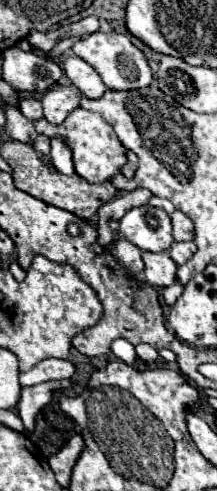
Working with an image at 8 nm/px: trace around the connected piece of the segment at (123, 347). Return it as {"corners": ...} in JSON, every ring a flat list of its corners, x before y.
{"corners":[[116,339,110,349,112,349,112,355,116,355,124,363,134,363,134,359,136,359,136,351,126,339]]}

